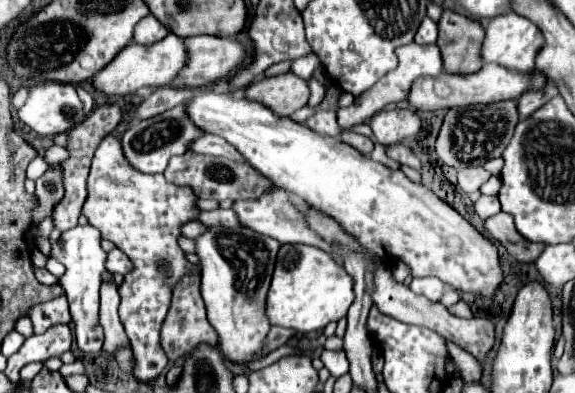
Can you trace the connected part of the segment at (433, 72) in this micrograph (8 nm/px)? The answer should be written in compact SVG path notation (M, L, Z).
M409 43L405 47L397 47L397 57L399 57L399 65L397 65L397 69L393 73L389 73L377 85L373 85L373 89L369 89L369 93L363 93L361 97L357 97L351 107L339 109L339 127L341 127L341 131L351 131L351 127L365 123L369 117L379 113L389 103L407 101L409 91L411 91L413 83L419 77L437 77L443 71L443 61L441 61L441 53L439 53L437 45Z

